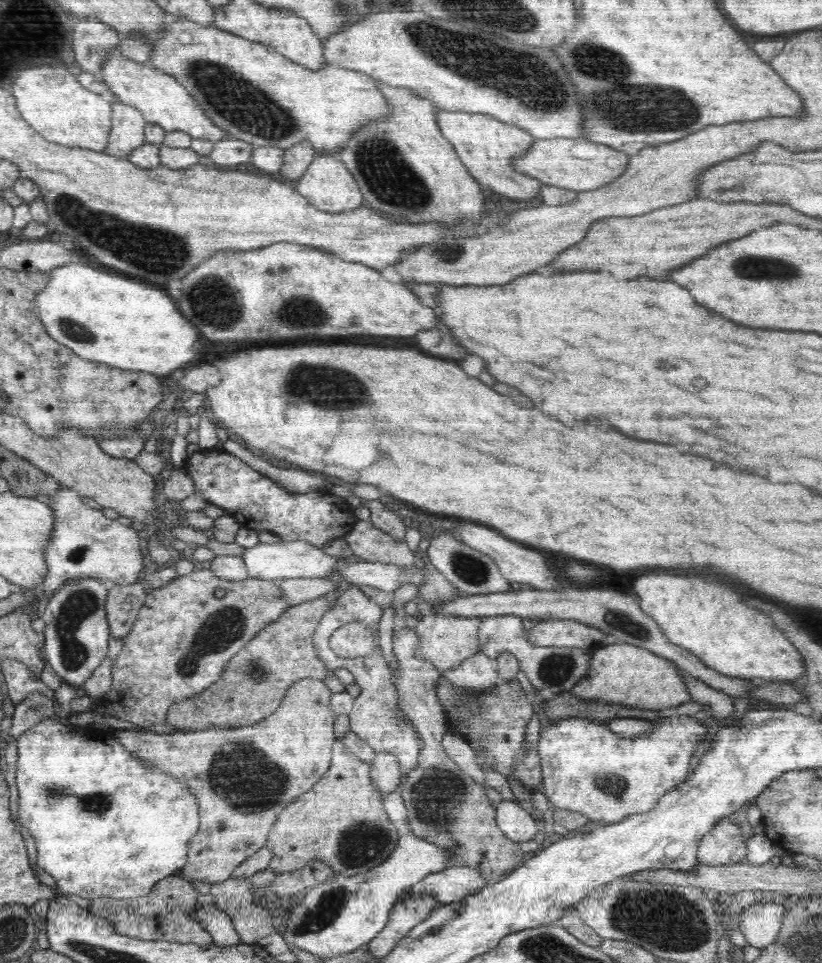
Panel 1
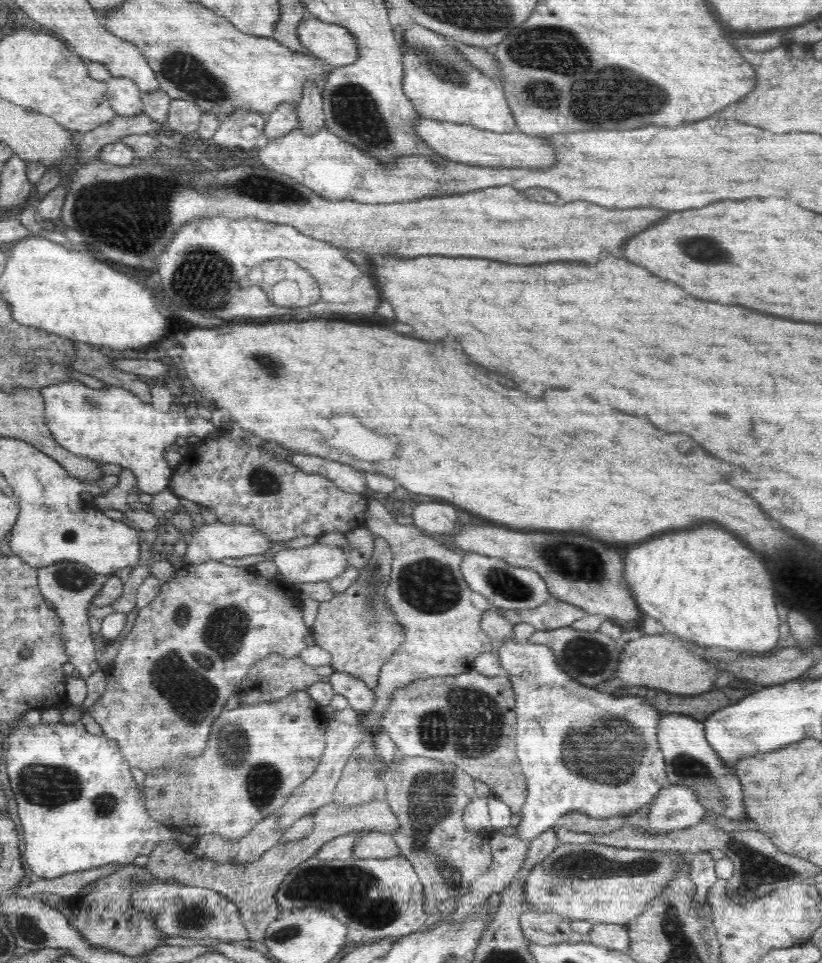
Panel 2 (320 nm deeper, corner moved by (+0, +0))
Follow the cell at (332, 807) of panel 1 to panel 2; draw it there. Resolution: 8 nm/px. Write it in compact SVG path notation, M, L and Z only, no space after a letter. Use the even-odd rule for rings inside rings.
M356 831L352 856L358 860L387 859L401 854L392 834L378 831Z

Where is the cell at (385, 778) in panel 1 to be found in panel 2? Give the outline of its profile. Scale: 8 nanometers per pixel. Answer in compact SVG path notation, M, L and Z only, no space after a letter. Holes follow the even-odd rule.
M472 670L452 677L440 676L415 680L412 684L408 685L409 686L398 690L393 695L392 703L389 704L389 708L384 711L384 714L382 714L380 724L378 724L378 729L384 729L384 731L390 735L390 738L394 740L396 748L400 751L400 755L404 757L433 758L444 763L455 765L464 771L464 773L468 774L472 779L486 783L490 787L491 794L493 796L502 799L502 802L505 802L511 808L513 814L519 814L527 799L527 782L524 774L521 772L521 765L517 757L517 714L515 710L516 696L514 695L510 679L508 679L504 673L497 675L496 677L488 677L487 675L480 674L480 672L477 672L476 670Z

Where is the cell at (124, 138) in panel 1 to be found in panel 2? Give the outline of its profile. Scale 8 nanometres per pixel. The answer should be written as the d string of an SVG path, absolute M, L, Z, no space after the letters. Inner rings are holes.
M110 77L105 83L105 93L117 115L133 117L144 112L143 93L131 78Z

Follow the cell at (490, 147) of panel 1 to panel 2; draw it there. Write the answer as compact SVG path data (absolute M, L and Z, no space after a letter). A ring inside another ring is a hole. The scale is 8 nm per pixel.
M401 25L395 28L394 31L399 35L404 49L403 93L413 102L415 110L419 112L420 117L470 125L480 130L497 133L518 130L514 115L508 106L504 91L501 89L502 84L494 81L492 77L488 78L486 74L480 74L480 70L476 70L470 62L466 62L462 53L458 53L458 49L450 41L446 41L437 32L420 25Z

